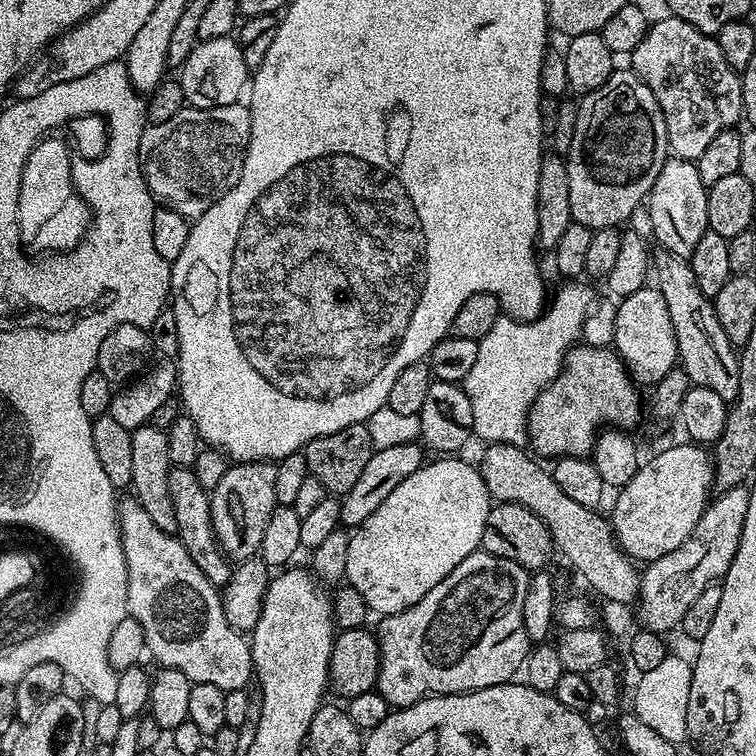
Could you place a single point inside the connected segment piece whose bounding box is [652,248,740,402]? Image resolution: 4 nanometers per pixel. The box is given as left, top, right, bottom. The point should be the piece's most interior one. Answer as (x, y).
(708, 357)

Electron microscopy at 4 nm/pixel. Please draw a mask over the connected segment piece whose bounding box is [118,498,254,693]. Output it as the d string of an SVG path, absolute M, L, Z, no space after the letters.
M134 498L127 499L119 501L118 523L128 566L128 616L142 628L147 655L152 655L157 660L157 665L182 670L182 674L186 674L186 678L190 678L193 684L210 682L210 686L218 686L224 693L239 688L247 689L248 680L250 684L254 676L252 649L249 641L227 621L217 585L209 582L206 574L194 566L194 558L190 558L186 546L182 546L179 538L158 530L158 526L150 522L150 514L142 510L138 501Z

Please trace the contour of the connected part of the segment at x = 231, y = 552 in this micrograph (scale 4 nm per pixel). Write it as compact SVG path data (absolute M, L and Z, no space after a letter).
M266 460L233 463L222 474L218 486L210 489L212 519L218 543L229 561L241 562L255 557L262 546L262 533L270 522L270 514L278 507L274 496L276 464Z

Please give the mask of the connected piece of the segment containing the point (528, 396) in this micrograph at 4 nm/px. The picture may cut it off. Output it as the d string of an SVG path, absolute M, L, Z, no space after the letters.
M564 282L557 290L553 300L549 301L543 314L536 320L515 320L512 317L501 316L488 334L479 341L477 361L468 372L462 387L470 400L473 409L473 435L485 443L510 444L523 447L527 443L528 410L534 398L542 389L555 380L564 365L564 356L569 348L580 339L582 324L588 316L588 310L596 296L592 292L580 292L579 283Z

